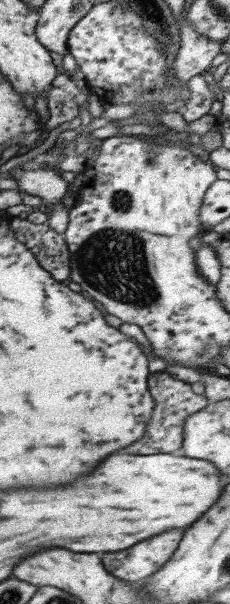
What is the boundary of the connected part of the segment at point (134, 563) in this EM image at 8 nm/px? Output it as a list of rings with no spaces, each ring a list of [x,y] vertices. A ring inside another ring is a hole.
[[[183,529],[167,531],[165,535],[157,535],[157,537],[147,539],[127,551],[117,553],[115,575],[119,575],[119,579],[123,579],[123,581],[133,583],[141,577],[149,577],[155,571],[161,571],[174,557],[183,535],[185,535]]]

